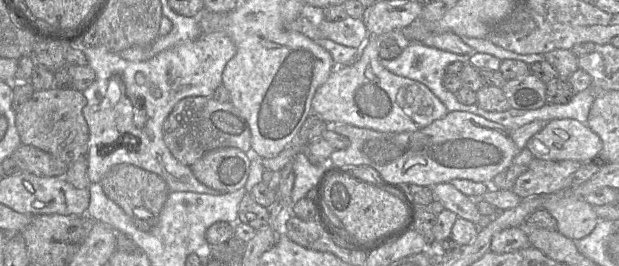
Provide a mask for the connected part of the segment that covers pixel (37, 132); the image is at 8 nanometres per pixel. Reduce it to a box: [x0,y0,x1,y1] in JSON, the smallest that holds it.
[16,89,89,164]

